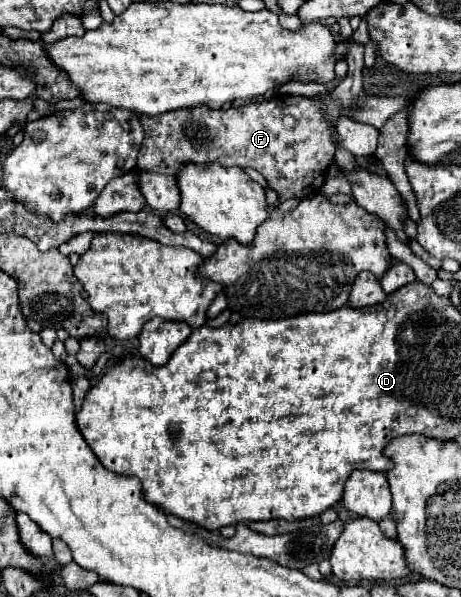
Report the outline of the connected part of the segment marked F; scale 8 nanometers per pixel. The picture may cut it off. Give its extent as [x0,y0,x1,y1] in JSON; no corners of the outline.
[138,38,412,216]

